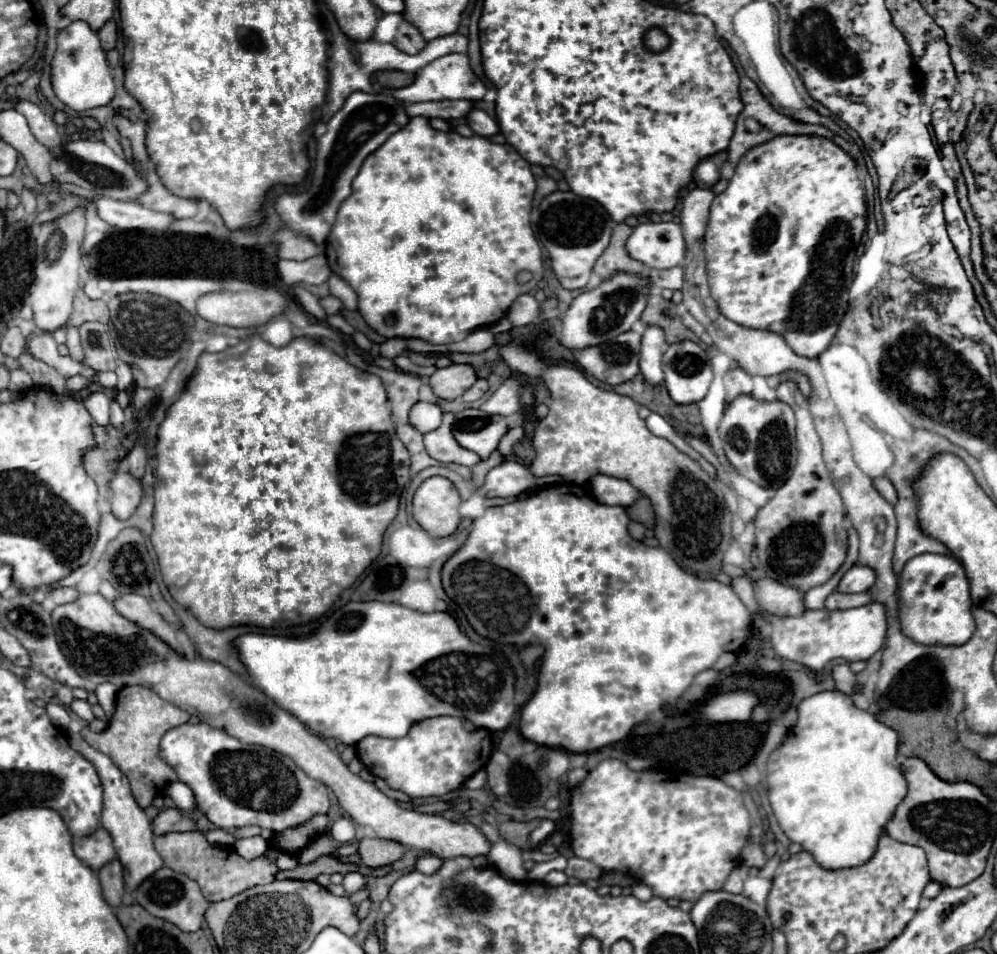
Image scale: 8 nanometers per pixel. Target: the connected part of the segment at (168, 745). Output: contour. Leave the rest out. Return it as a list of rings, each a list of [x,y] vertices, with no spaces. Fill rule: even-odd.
[[[184,723],[180,727],[170,729],[160,741],[160,757],[176,771],[178,779],[192,787],[200,811],[220,829],[238,829],[246,825],[258,825],[280,833],[290,827],[298,827],[312,819],[314,815],[324,815],[330,809],[328,787],[322,781],[308,777],[290,757],[280,755],[266,747],[244,745],[238,739],[226,735],[220,729],[214,729],[206,723],[190,725]]]

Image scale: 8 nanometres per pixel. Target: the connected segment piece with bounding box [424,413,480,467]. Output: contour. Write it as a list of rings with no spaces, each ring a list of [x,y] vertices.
[[[444,413],[442,425],[436,431],[430,431],[424,435],[424,445],[430,457],[434,457],[440,463],[460,463],[466,467],[472,467],[480,461],[480,457],[468,449],[460,449],[456,445],[456,439],[452,437],[452,413]]]

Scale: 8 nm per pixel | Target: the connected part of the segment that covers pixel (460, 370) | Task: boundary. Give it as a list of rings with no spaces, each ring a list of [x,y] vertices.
[[[450,365],[444,369],[436,369],[430,375],[428,383],[436,397],[452,401],[452,399],[462,397],[464,391],[474,385],[476,379],[478,375],[472,365]]]

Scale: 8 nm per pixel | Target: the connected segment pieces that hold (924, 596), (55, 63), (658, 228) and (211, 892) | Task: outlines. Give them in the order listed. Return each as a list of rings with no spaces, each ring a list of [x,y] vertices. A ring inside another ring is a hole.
[[[924,553],[910,559],[900,573],[900,621],[902,633],[924,645],[962,645],[974,633],[970,587],[960,561],[948,555]]]
[[[72,21],[58,33],[58,47],[52,59],[52,85],[58,99],[74,111],[108,105],[108,101],[114,97],[114,79],[106,53],[100,47],[98,33],[90,29],[86,21]]]
[[[640,223],[626,241],[628,253],[654,269],[680,265],[686,253],[682,229],[676,223]]]
[[[190,831],[190,833],[166,833],[154,839],[156,851],[160,853],[160,857],[164,859],[164,865],[170,867],[172,871],[184,873],[188,877],[192,877],[194,881],[198,881],[204,899],[206,901],[222,901],[222,899],[230,899],[242,891],[246,891],[248,887],[254,885],[266,885],[276,881],[276,873],[278,873],[278,865],[276,859],[282,855],[280,849],[276,847],[268,847],[266,855],[256,857],[252,861],[242,859],[234,849],[220,849],[220,847],[212,847],[204,833],[200,831]]]

